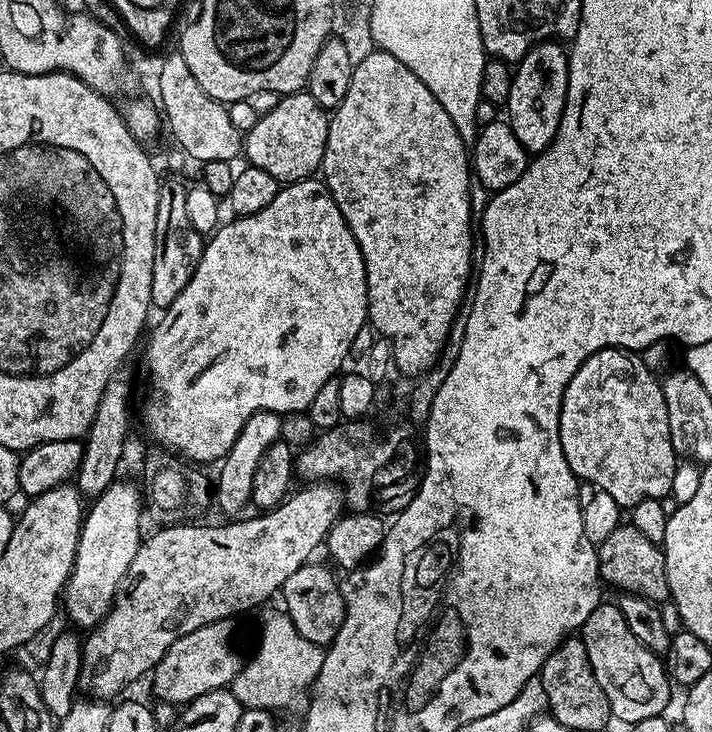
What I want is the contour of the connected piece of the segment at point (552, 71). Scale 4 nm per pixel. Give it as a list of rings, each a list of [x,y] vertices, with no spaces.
[[[560,42],[535,44],[515,65],[506,105],[506,123],[514,130],[514,138],[530,153],[544,152],[554,142],[562,122],[568,89],[568,52]]]

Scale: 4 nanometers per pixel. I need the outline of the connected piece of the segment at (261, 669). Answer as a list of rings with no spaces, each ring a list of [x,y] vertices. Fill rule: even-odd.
[[[277,610],[268,612],[260,624],[260,637],[256,640],[256,649],[252,657],[240,665],[240,672],[234,677],[230,691],[238,698],[241,709],[257,708],[273,714],[288,712],[309,699],[312,684],[322,670],[325,649],[321,645],[302,638],[290,622],[287,612]]]

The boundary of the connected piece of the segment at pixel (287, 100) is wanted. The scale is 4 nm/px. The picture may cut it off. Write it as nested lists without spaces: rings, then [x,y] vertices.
[[[289,92],[267,113],[260,115],[258,122],[243,137],[242,156],[251,167],[266,170],[281,185],[295,180],[307,180],[321,171],[328,137],[329,113],[307,92]]]

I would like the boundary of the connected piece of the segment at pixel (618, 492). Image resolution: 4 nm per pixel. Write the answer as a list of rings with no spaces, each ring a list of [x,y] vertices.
[[[623,348],[598,350],[570,378],[560,407],[562,454],[577,480],[592,484],[614,498],[621,509],[631,510],[647,500],[663,501],[669,495],[678,465],[671,442],[669,419],[661,381],[647,369],[639,355]]]

